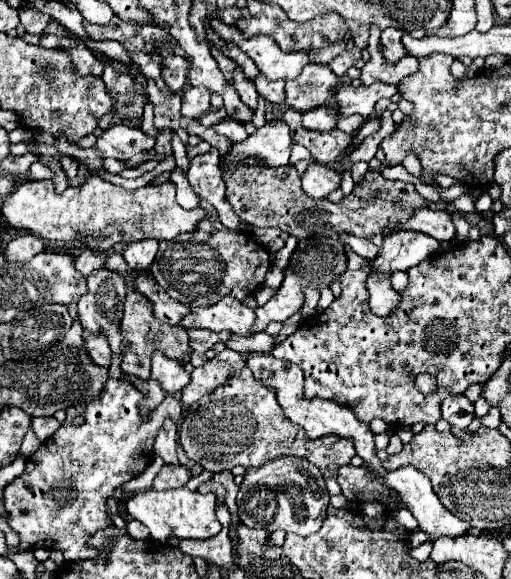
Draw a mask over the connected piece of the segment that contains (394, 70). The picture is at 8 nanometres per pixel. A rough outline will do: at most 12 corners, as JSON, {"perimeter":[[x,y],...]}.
{"perimeter":[[370,26],[370,59],[360,77],[366,86],[376,81],[399,85],[419,71],[415,57],[387,63],[379,51],[381,33]]}

